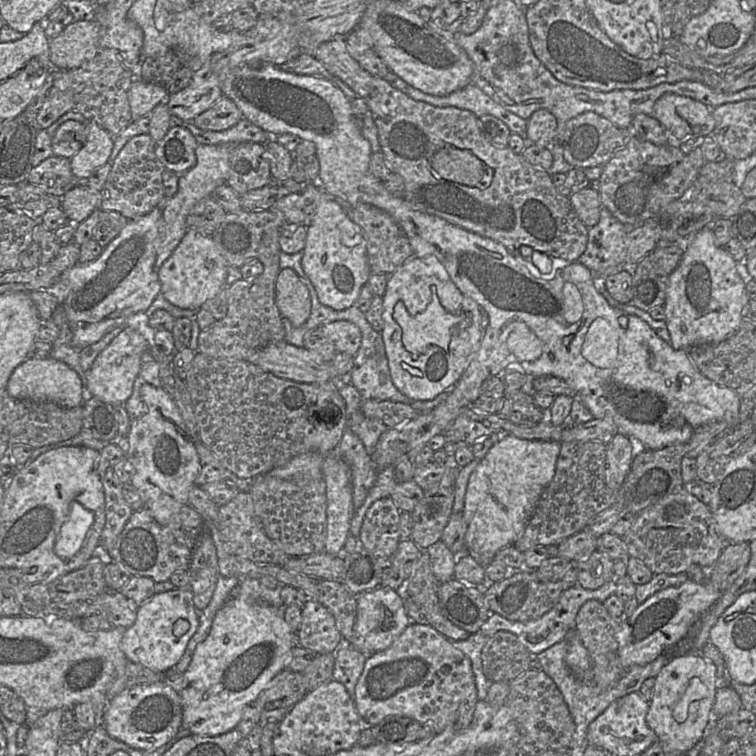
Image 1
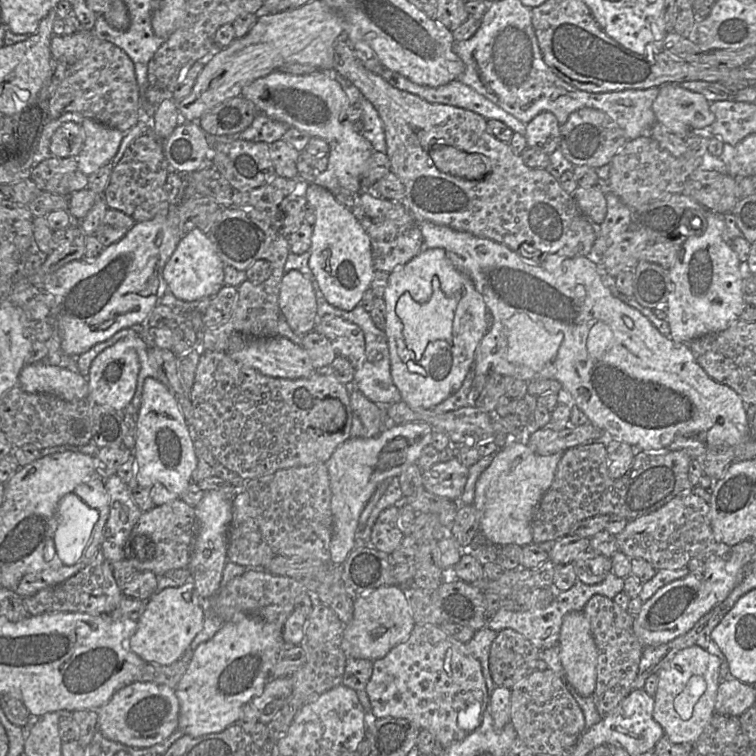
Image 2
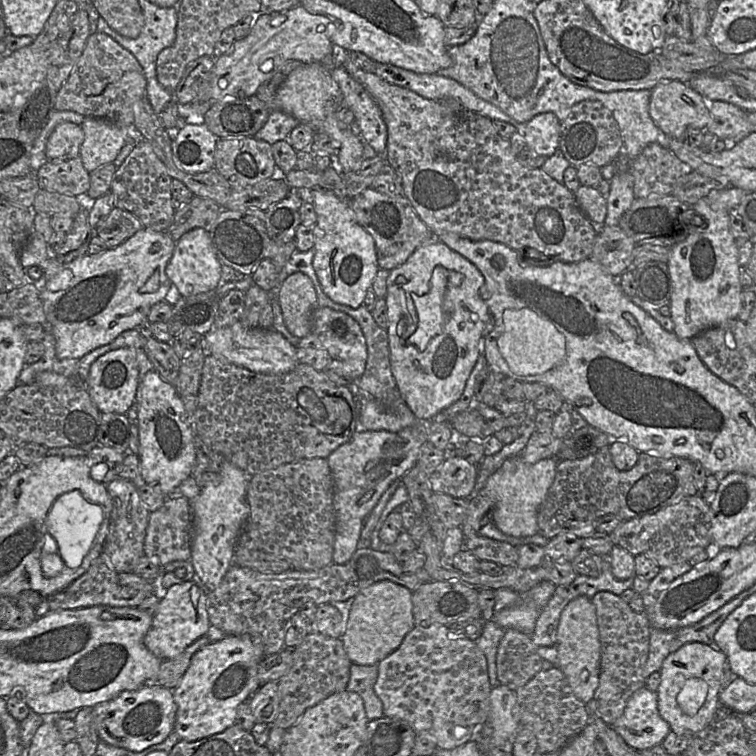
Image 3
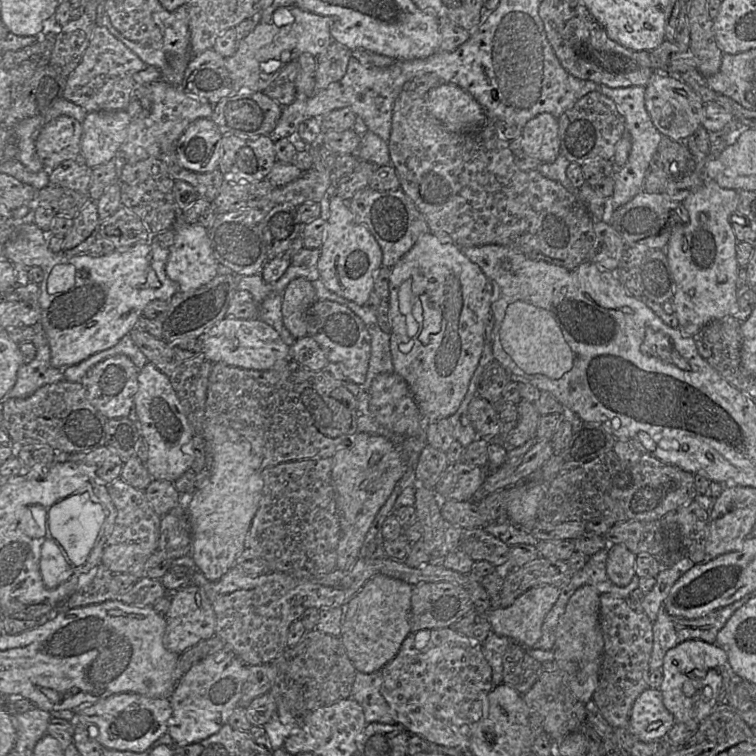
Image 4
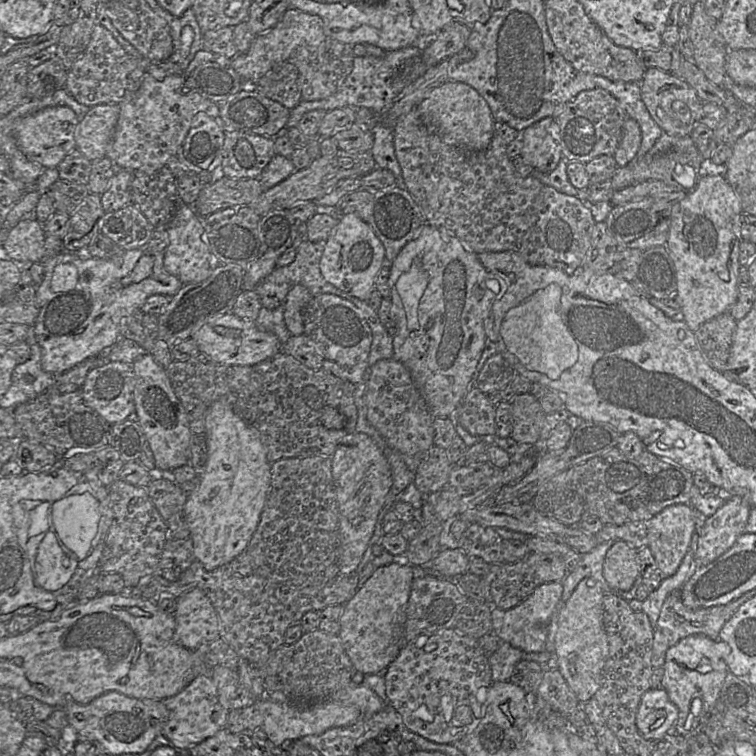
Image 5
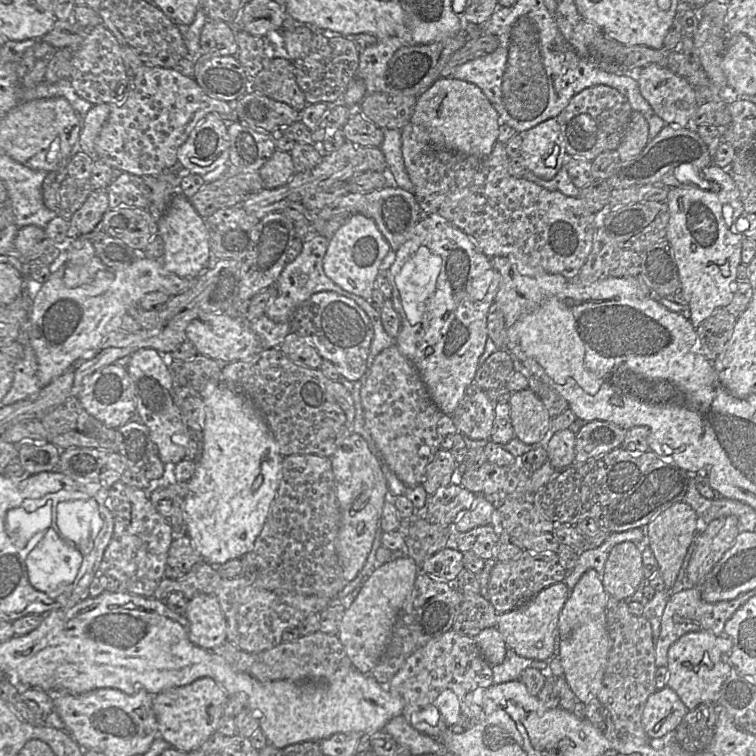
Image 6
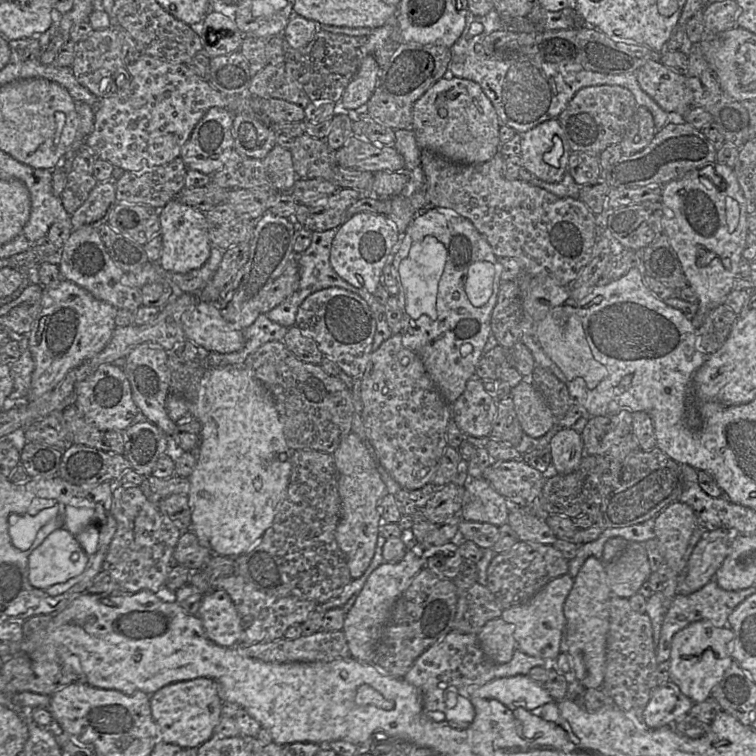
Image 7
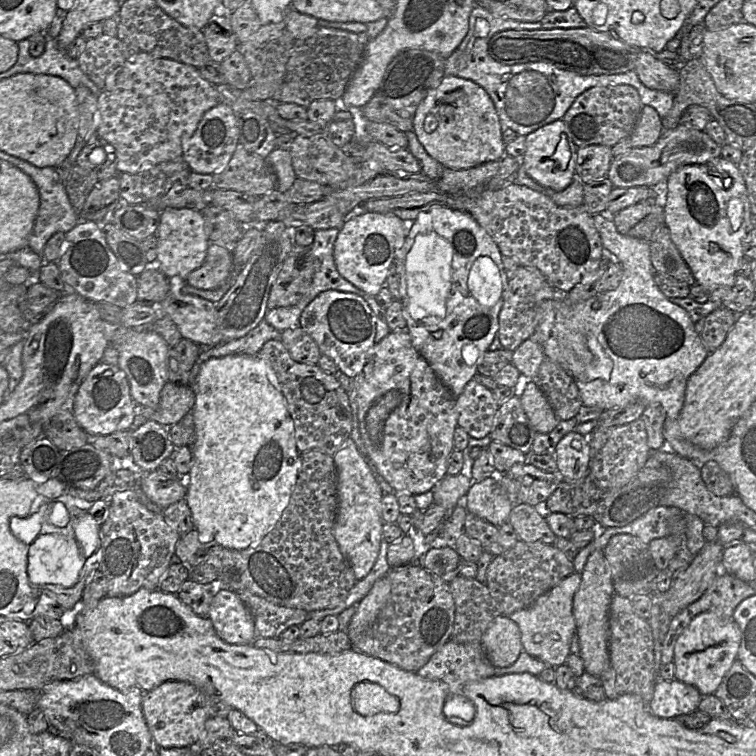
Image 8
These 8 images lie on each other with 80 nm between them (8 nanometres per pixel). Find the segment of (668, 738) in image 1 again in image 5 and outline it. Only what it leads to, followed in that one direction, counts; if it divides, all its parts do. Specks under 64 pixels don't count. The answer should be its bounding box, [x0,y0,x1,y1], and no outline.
[662,634,730,715]

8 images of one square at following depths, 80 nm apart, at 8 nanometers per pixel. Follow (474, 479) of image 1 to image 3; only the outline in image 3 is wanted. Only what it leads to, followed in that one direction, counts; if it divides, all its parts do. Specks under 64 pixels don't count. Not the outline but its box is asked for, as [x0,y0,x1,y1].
[479,456,557,538]

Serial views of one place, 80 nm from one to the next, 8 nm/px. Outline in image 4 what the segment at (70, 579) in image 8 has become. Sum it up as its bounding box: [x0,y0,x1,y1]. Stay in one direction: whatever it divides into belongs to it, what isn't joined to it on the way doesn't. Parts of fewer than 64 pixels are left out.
[39,539,75,589]

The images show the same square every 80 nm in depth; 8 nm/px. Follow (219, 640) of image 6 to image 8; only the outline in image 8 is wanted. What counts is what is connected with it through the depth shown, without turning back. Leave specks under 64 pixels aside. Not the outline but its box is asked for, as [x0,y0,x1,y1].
[208,589,256,644]

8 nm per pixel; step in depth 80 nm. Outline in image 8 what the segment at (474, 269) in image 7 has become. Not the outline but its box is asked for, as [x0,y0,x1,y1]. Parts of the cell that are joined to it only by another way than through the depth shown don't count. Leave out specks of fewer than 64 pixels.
[468,256,503,307]

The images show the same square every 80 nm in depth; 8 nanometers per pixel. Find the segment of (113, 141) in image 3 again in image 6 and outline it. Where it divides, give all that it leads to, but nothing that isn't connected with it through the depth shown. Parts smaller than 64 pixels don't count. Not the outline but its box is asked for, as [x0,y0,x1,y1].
[79,103,111,160]

